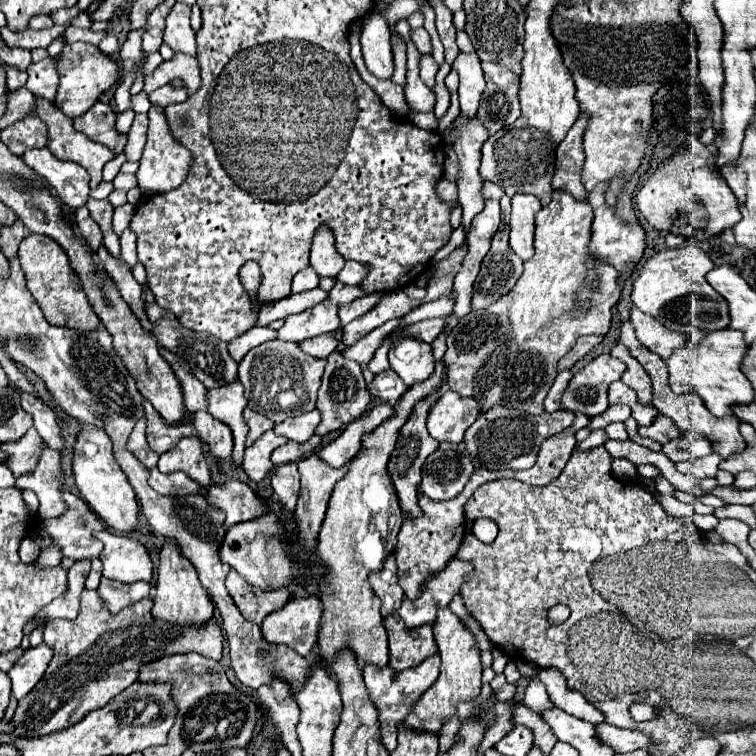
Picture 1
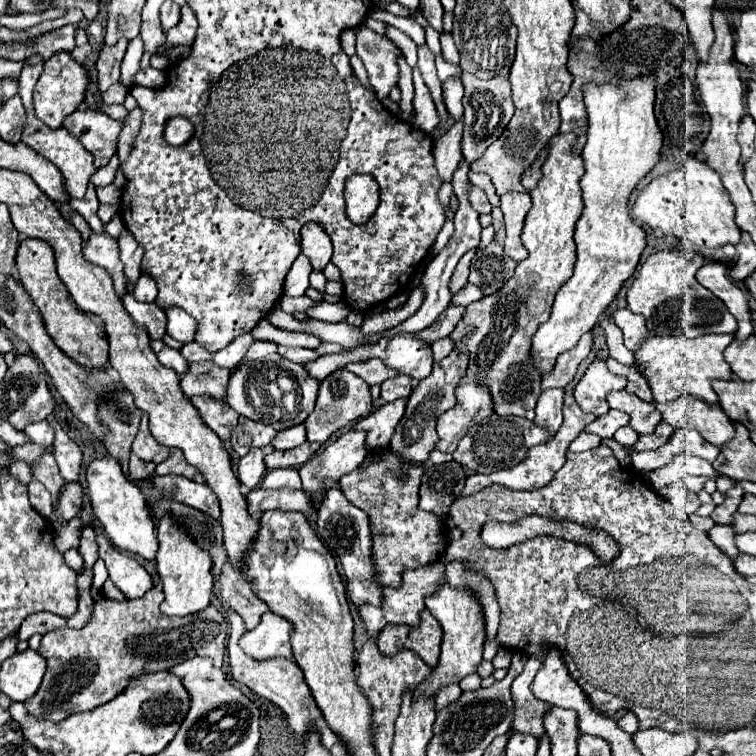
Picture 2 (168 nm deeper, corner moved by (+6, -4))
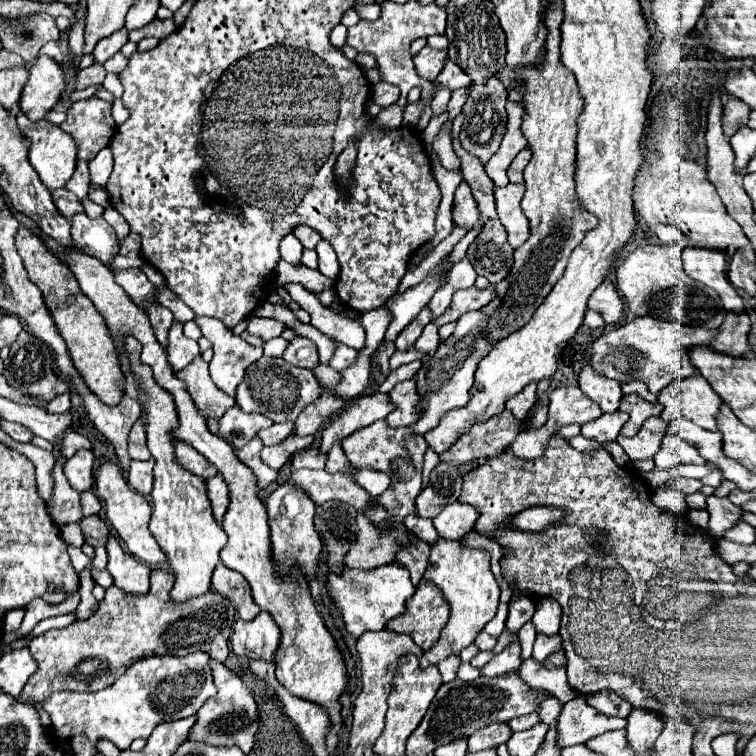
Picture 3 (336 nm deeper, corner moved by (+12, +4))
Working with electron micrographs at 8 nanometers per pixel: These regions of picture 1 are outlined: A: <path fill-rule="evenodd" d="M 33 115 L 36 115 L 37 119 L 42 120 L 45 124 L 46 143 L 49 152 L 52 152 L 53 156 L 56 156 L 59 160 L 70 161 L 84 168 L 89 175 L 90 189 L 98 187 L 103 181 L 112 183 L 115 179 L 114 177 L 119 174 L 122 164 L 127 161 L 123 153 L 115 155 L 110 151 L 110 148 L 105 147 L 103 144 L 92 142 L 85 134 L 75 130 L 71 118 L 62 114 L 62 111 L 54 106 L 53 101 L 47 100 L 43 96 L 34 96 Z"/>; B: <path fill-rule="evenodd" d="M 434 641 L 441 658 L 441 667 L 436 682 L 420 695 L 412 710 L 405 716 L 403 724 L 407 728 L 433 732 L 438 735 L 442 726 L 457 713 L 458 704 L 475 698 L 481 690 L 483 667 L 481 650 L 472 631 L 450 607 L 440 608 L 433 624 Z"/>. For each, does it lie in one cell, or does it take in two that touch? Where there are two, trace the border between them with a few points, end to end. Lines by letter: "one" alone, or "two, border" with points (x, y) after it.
A: two, border (115, 155), (101, 170), (103, 180)
B: one

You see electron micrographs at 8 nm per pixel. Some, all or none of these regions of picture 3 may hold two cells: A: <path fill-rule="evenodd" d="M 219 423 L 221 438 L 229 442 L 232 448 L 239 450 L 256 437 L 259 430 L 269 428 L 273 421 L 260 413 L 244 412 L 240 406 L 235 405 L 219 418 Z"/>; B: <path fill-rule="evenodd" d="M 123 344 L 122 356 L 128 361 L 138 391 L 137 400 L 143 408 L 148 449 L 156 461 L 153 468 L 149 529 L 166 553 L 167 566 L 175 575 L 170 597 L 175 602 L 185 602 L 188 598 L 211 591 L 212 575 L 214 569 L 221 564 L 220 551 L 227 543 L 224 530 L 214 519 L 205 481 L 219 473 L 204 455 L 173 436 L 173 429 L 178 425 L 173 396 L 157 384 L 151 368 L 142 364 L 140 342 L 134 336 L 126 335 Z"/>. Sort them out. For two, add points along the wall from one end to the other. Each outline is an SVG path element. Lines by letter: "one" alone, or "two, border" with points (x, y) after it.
A: one
B: two, border (177, 441), (174, 444), (175, 459), (183, 467), (204, 479)

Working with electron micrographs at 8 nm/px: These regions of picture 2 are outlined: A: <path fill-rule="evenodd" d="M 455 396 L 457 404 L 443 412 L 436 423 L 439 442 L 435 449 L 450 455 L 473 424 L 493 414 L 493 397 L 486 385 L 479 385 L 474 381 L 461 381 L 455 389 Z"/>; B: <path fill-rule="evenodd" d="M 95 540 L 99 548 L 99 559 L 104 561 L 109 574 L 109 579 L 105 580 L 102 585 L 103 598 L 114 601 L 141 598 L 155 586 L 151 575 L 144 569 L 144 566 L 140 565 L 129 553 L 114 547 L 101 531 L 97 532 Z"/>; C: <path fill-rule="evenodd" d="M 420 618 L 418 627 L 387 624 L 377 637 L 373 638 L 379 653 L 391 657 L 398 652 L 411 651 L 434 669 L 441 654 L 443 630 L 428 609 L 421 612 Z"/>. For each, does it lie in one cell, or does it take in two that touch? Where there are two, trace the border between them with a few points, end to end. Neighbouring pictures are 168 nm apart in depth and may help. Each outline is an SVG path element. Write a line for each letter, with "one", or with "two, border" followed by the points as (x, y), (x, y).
A: one
B: two, border (108, 579), (117, 588), (127, 598)
C: one

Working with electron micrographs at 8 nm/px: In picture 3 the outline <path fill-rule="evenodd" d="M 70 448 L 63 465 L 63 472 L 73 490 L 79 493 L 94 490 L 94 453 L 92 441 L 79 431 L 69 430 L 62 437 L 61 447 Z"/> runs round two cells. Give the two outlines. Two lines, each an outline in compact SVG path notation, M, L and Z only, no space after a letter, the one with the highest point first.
M71 428L62 437L60 449L66 451L65 448L70 448L70 453L67 452L67 458L73 458L79 450L93 451L93 444L88 437Z
M79 450L73 458L67 458L63 465L63 472L73 490L79 493L94 490L94 453Z

